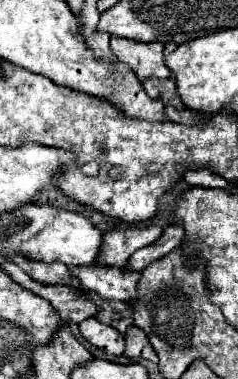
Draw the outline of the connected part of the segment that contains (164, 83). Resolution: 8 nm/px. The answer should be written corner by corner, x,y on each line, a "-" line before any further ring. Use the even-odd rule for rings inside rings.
147,79
147,81
143,81
143,87
151,99
159,99
165,105
185,109
185,105
177,93
175,79

